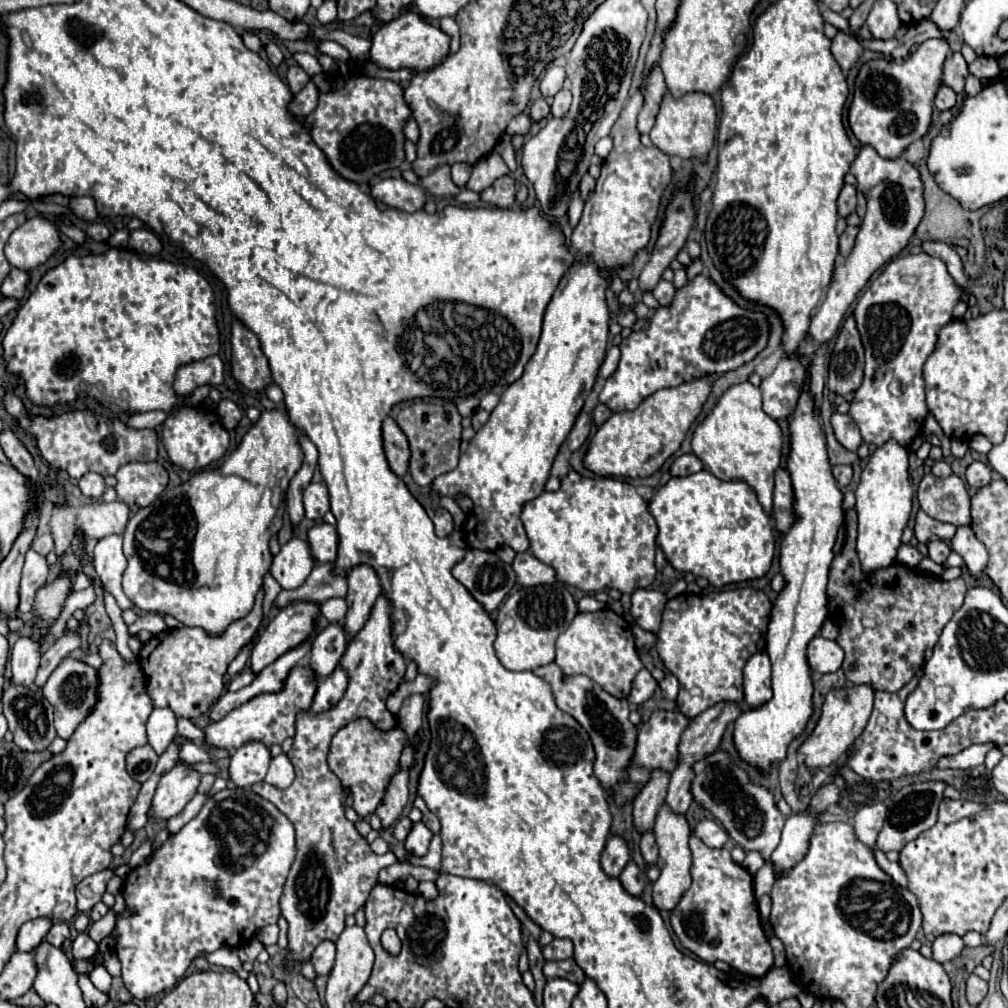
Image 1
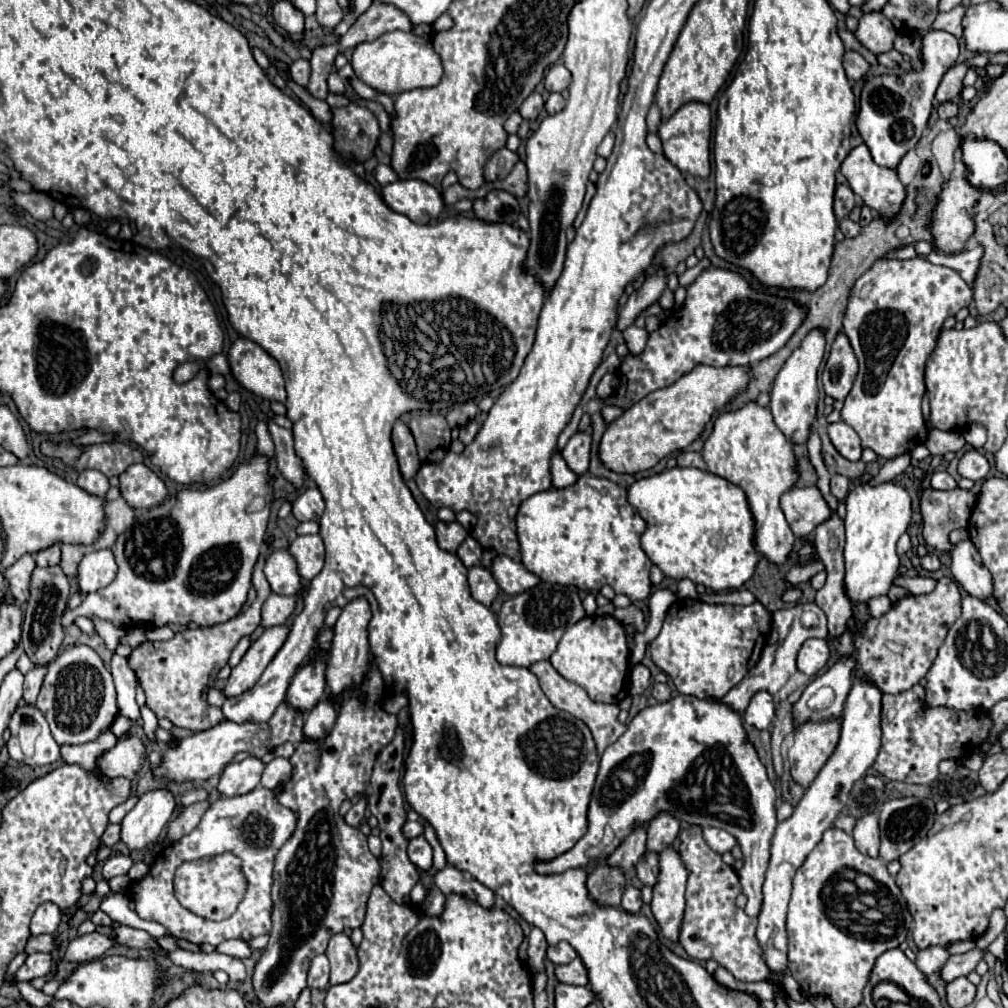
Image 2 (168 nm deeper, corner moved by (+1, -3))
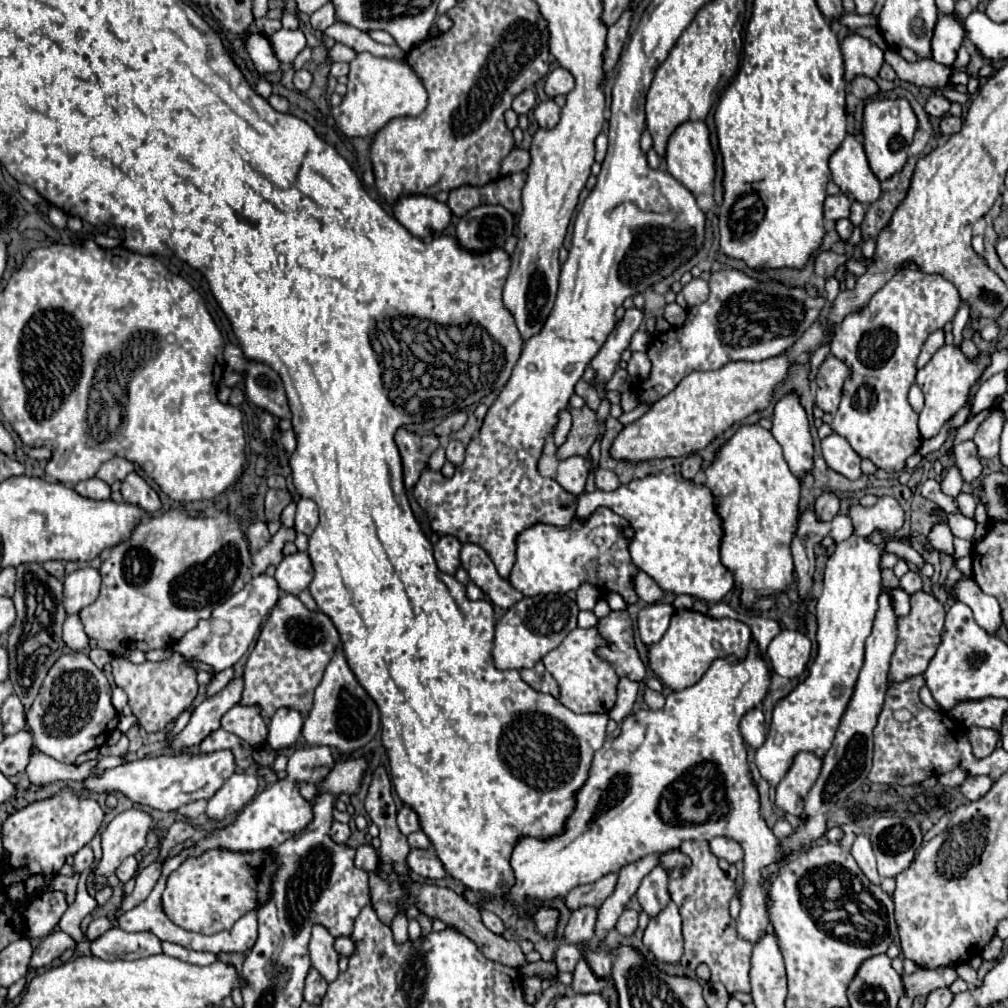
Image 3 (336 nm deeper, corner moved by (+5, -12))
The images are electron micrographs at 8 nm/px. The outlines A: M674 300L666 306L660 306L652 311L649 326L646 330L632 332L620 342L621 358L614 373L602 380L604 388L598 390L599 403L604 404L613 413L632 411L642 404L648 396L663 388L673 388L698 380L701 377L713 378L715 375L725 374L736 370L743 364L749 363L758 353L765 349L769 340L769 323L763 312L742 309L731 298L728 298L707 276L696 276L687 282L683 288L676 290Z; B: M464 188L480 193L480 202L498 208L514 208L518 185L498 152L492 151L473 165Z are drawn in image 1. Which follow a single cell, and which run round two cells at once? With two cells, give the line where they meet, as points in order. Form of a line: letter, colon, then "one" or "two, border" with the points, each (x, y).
A: one
B: two, border (510, 173), (500, 175), (480, 193)

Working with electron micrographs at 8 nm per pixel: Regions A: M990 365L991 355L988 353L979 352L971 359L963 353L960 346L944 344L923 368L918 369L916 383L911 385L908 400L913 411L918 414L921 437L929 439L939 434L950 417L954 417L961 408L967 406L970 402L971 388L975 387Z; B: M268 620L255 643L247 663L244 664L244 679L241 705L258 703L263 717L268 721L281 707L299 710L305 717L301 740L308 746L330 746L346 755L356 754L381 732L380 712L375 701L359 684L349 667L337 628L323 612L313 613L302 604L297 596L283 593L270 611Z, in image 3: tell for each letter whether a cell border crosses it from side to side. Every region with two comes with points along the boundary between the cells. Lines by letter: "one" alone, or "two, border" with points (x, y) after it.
A: two, border (916, 382), (923, 395), (923, 407), (918, 415)
B: two, border (340, 643), (334, 648), (324, 668), (323, 675), (313, 692), (312, 704), (306, 717)

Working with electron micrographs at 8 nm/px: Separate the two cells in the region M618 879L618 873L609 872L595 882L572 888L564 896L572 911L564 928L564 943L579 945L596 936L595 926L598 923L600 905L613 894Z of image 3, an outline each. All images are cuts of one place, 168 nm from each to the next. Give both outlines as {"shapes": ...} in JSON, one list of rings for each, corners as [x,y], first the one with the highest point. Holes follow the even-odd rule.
{"shapes":[[[[609,872],[595,882],[572,888],[567,896],[564,896],[568,908],[573,911],[581,906],[600,906],[615,891],[618,879],[618,873]]],[[[587,905],[573,910],[564,928],[563,942],[579,945],[596,936],[599,908]]]]}

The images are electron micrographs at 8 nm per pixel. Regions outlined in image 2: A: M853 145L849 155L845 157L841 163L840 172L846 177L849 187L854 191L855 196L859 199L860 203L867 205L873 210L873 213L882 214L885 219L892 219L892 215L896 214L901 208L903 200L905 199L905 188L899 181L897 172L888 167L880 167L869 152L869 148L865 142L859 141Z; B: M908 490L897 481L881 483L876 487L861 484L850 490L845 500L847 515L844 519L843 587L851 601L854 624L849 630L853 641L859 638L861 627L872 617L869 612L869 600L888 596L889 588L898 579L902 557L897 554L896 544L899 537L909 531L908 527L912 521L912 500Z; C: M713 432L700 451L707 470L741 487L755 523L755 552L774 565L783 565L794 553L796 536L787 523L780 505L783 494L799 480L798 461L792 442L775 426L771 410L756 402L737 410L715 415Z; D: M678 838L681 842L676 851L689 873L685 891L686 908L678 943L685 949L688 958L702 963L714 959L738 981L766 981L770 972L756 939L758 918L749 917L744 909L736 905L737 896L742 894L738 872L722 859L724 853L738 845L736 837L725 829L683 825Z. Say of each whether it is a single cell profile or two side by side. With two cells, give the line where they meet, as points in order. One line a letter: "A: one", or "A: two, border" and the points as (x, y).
A: one
B: one
C: one
D: two, border (702, 828), (704, 840), (721, 856)

